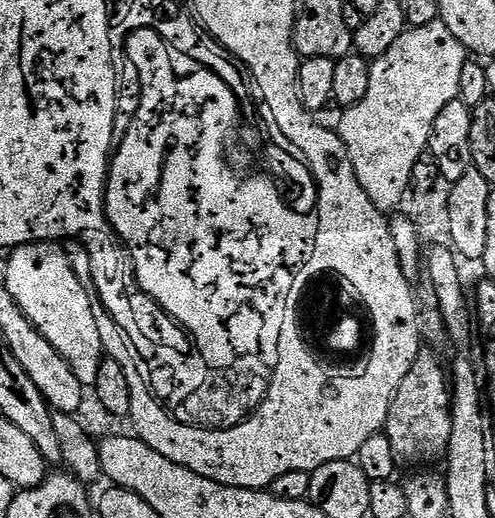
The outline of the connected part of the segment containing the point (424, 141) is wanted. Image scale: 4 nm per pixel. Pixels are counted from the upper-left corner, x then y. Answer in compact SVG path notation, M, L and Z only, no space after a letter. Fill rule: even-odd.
M436 21L424 27L408 27L406 31L401 33L401 37L397 37L397 41L393 41L391 48L381 58L370 64L369 91L361 101L342 112L343 116L339 119L337 130L339 136L343 139L345 149L349 153L349 161L353 161L353 173L357 173L357 181L361 181L361 189L365 189L369 201L373 201L373 205L377 205L379 211L391 213L401 207L405 191L410 188L414 166L424 158L425 152L428 150L431 134L433 133L433 121L437 121L437 113L441 113L441 109L445 109L445 105L449 105L449 101L459 98L461 69L468 61L469 52L467 48L461 45L461 41L457 37L453 37L453 33L449 33L449 29L444 27L442 22Z

